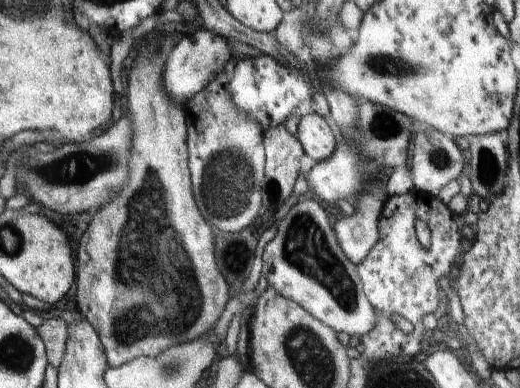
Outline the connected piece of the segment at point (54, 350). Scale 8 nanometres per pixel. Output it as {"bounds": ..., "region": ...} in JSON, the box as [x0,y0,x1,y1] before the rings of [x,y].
{"bounds":[37,316,68,367],"region":[[[58,316],[52,317],[45,319],[37,330],[44,342],[47,360],[54,367],[58,367],[62,361],[68,339],[66,322]]]}

